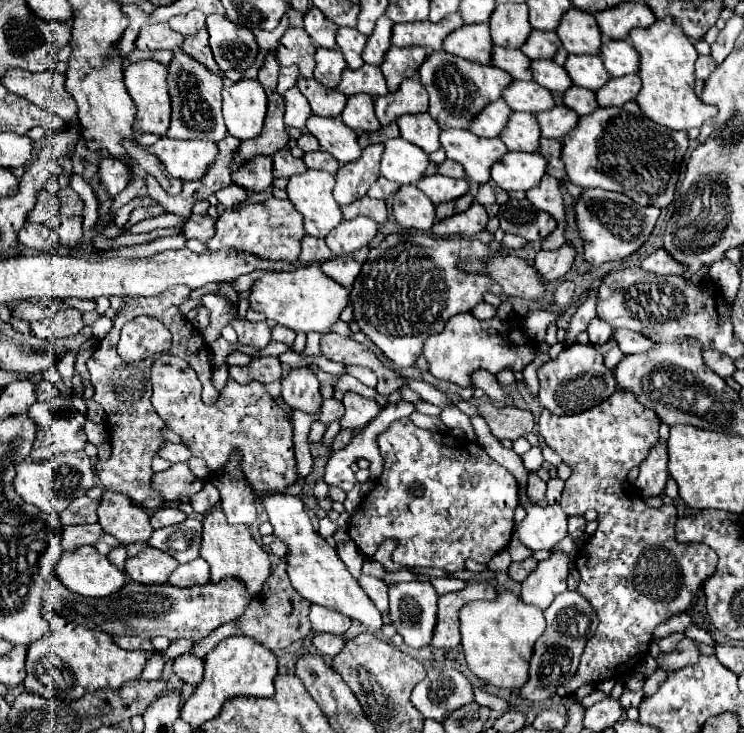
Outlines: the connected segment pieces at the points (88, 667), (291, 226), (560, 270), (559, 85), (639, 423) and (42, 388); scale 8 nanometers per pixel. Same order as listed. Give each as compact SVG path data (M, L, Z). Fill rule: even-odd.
M44 609L44 619L48 621L48 633L30 643L28 655L26 655L26 679L24 687L26 691L36 691L42 697L48 699L80 699L86 691L94 689L118 689L122 683L130 679L138 679L148 653L146 651L126 651L114 643L114 639L96 629L88 629L82 625L76 625L54 611Z
M268 199L264 203L246 205L242 209L226 209L218 221L216 221L216 235L206 241L208 251L218 249L234 249L234 251L246 251L260 259L272 259L272 261L288 261L294 263L300 255L300 241L306 235L304 231L304 217L296 211L296 207L284 199Z
M566 243L558 251L540 251L536 255L534 269L542 275L544 281L556 281L564 273L570 271L570 267L574 263L574 257L576 257L574 245Z
M532 61L532 75L536 83L550 91L564 93L568 87L572 87L572 79L568 77L566 69L556 65L554 61Z
M616 389L614 395L606 399L606 403L602 401L600 405L570 417L558 417L548 409L544 409L538 425L540 425L540 437L546 441L546 445L552 447L572 469L572 475L562 491L560 507L568 516L584 515L590 509L598 513L596 517L598 529L594 537L590 537L578 549L576 569L580 571L582 577L578 591L582 591L582 595L586 595L590 603L594 603L594 609L598 611L600 617L600 627L588 639L576 675L562 687L558 687L558 693L566 697L572 695L584 683L598 683L604 679L624 679L626 675L630 675L636 663L648 653L648 647L652 643L652 631L662 621L692 611L698 599L698 589L716 571L716 553L704 543L678 543L674 537L676 507L674 505L662 505L658 509L648 507L640 491L626 481L626 473L642 463L646 451L658 439L658 427L660 427L658 415L652 409L644 407L632 391Z
M42 379L42 381L36 385L36 399L38 399L38 401L54 399L54 397L58 397L58 395L60 395L58 387L56 387L56 385L52 385L52 383L50 383L50 381L46 381L46 379Z

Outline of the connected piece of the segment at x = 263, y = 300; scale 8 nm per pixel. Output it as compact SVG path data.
M300 267L296 271L280 271L280 273L266 273L256 285L252 287L250 307L262 311L266 319L272 319L280 325L286 325L294 331L318 331L326 333L330 327L340 319L340 313L350 305L350 293L346 287L330 279L322 273L320 267Z

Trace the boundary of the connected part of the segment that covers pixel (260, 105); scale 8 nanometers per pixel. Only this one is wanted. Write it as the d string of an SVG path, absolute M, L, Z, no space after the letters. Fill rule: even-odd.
M242 79L222 89L222 113L228 133L240 141L260 135L266 117L266 93L256 79Z

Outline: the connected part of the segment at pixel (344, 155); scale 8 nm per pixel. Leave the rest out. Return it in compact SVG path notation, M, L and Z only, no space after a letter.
M312 115L306 129L318 139L320 147L328 151L338 163L352 163L362 155L356 133L346 127L340 117L316 117Z

